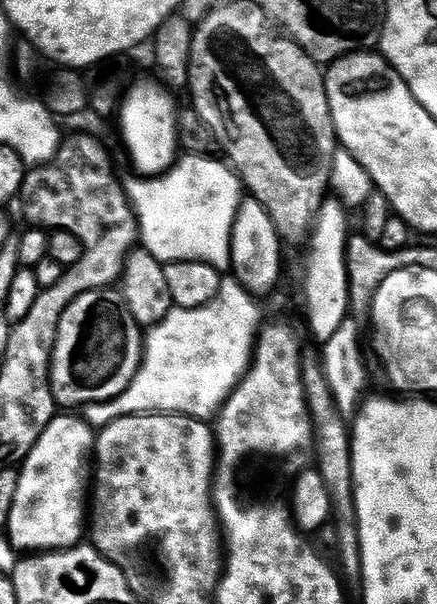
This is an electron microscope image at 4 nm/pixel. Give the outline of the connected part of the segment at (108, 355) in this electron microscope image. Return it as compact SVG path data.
M115 288L91 289L78 295L78 299L74 299L70 307L66 307L58 323L56 346L52 352L52 394L57 406L83 407L93 405L95 401L112 401L118 395L122 395L122 391L130 387L134 375L140 369L144 343L142 327L130 315L123 296Z

